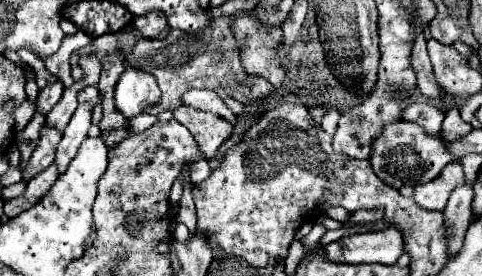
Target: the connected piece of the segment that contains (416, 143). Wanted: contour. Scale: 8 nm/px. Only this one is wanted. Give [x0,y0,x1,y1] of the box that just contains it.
[371,121,453,189]

